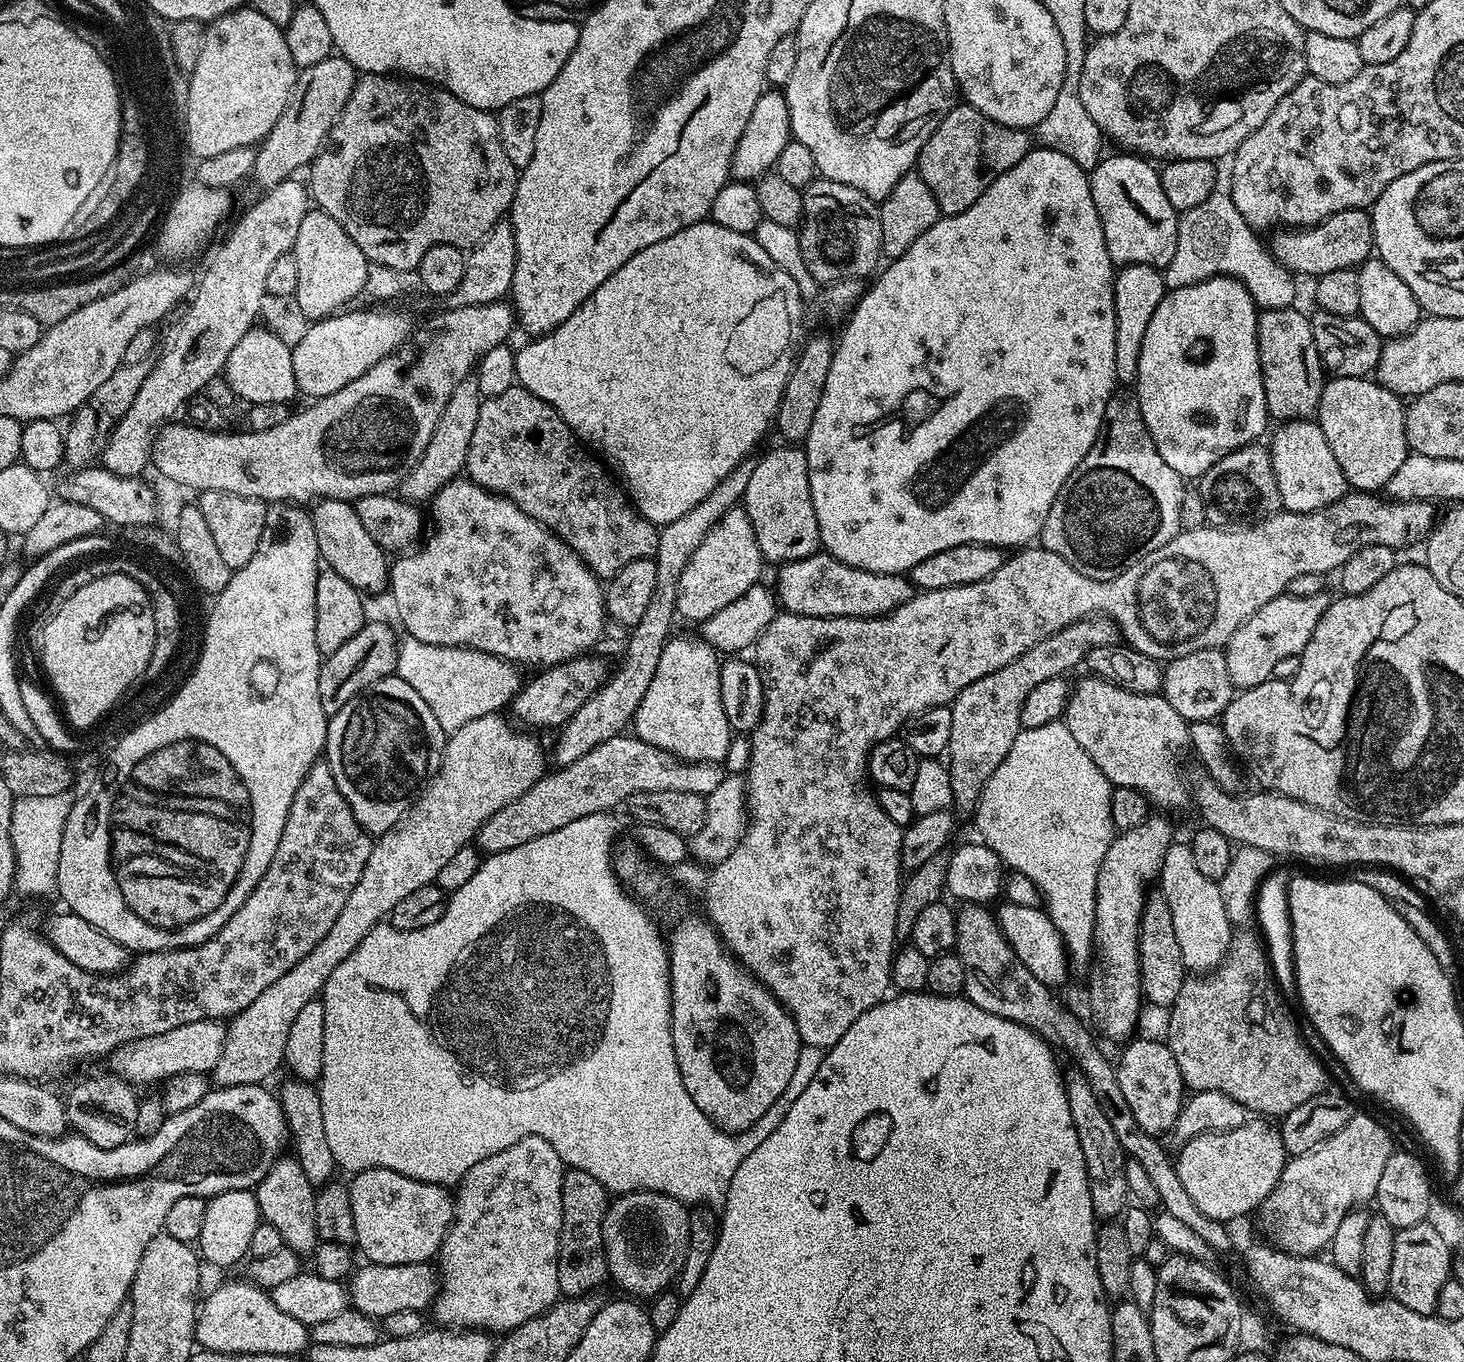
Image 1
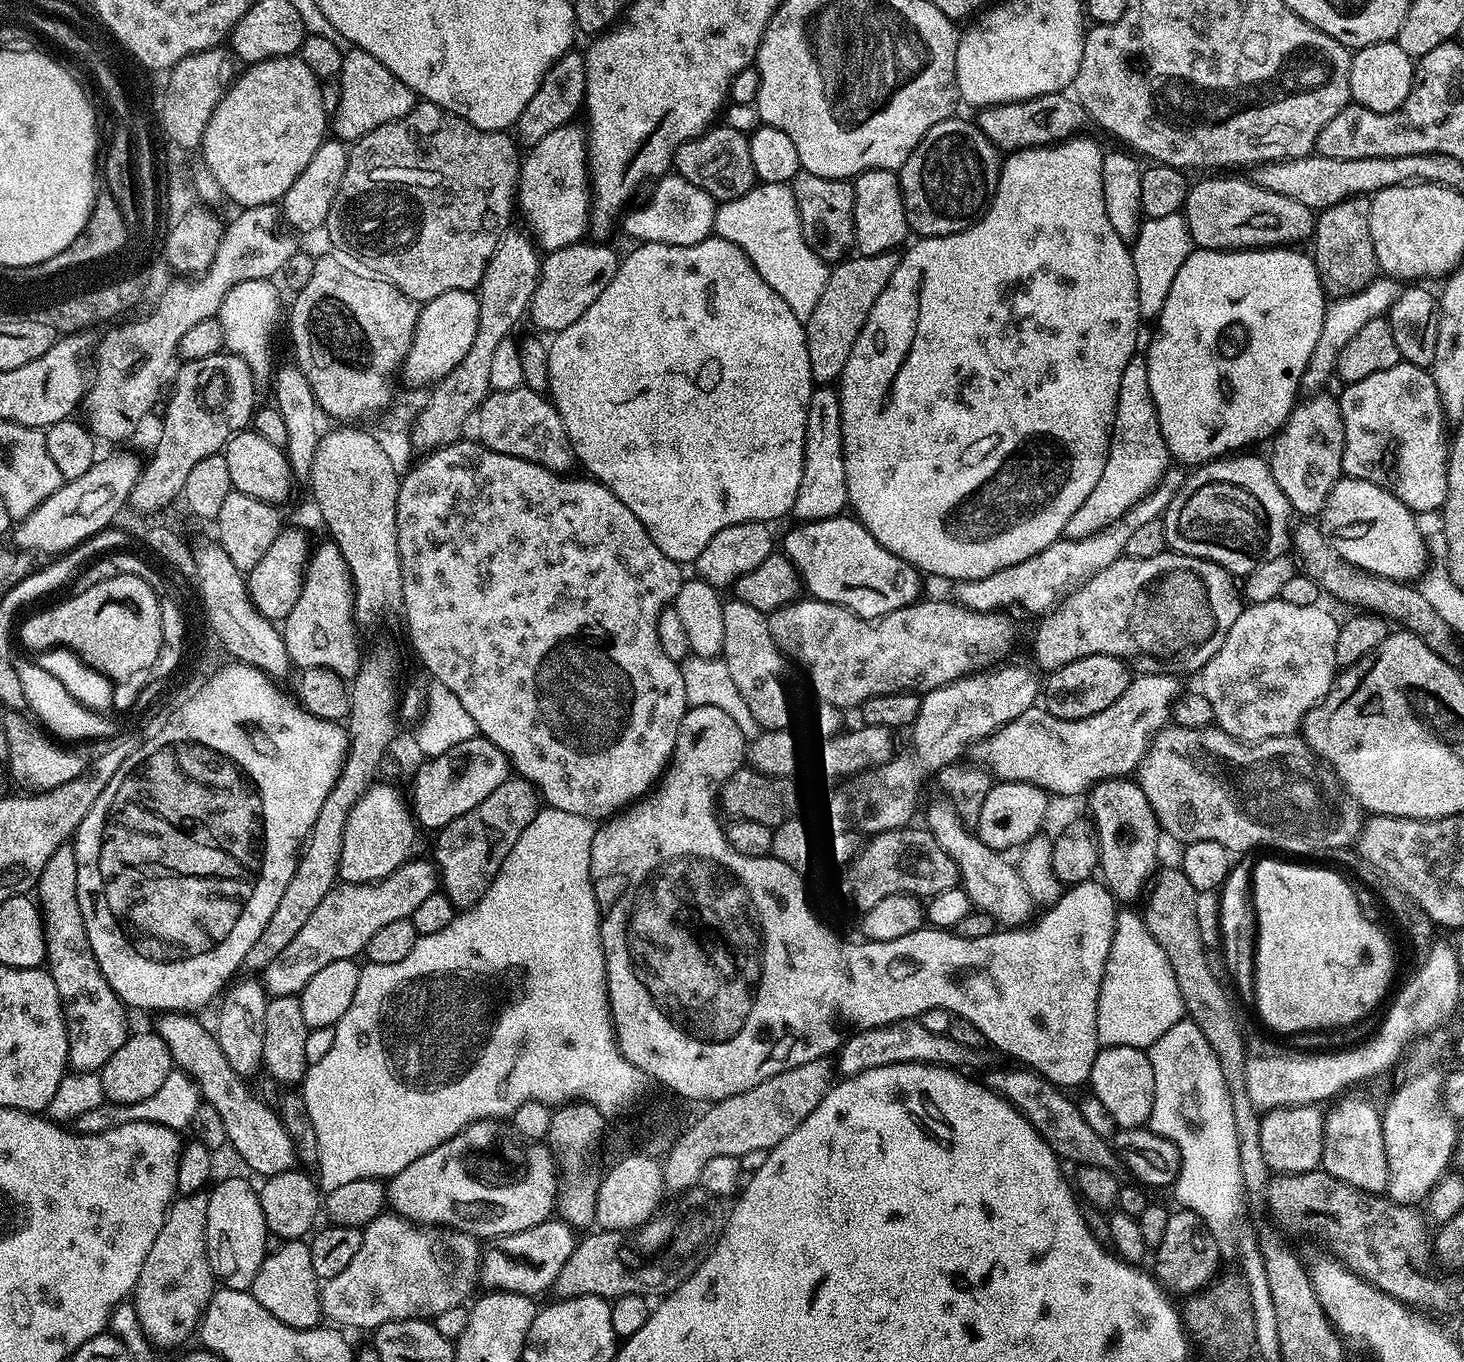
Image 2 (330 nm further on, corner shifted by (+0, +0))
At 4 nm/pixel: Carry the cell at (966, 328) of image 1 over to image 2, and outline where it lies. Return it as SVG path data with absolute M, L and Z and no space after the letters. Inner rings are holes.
M1073 138L1062 144L1047 148L1027 148L1021 152L1013 152L1001 163L1000 181L992 204L976 223L966 230L955 232L949 236L926 236L917 239L917 244L907 245L908 253L900 256L894 274L888 280L888 285L878 294L878 302L870 310L862 330L858 334L858 342L854 342L854 350L850 350L850 358L846 358L846 366L838 381L840 394L840 413L842 414L842 442L844 443L844 465L846 466L846 490L848 503L855 519L863 524L864 529L881 544L890 554L902 558L919 568L921 573L932 576L945 576L951 582L967 582L981 580L998 570L1006 570L1006 566L1018 566L1018 562L1026 562L1034 554L1046 550L1054 541L1061 539L1066 530L1066 522L1074 515L1074 510L1086 502L1090 490L1098 486L1098 478L1102 478L1102 470L1106 470L1108 447L1112 441L1112 423L1116 417L1118 402L1118 386L1122 386L1122 370L1126 370L1126 362L1137 355L1136 335L1140 332L1142 317L1138 310L1138 282L1134 278L1134 262L1131 247L1110 226L1110 217L1106 214L1106 202L1102 194L1102 162L1105 149L1099 148L1092 140Z

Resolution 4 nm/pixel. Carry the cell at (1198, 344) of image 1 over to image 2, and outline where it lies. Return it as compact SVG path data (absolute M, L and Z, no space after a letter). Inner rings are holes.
M1277 246L1259 250L1217 250L1214 248L1196 248L1182 262L1178 274L1174 274L1174 282L1164 299L1164 305L1158 317L1160 325L1156 328L1156 337L1146 351L1148 373L1150 374L1150 392L1154 398L1154 406L1158 414L1158 422L1162 430L1162 438L1168 447L1168 455L1173 461L1181 460L1188 466L1199 466L1210 460L1244 450L1247 444L1255 440L1275 437L1288 421L1288 416L1298 403L1296 391L1302 388L1304 371L1310 362L1310 354L1314 354L1314 346L1318 346L1318 334L1322 334L1326 293L1320 284L1320 275L1316 269L1316 261L1304 250L1292 246Z

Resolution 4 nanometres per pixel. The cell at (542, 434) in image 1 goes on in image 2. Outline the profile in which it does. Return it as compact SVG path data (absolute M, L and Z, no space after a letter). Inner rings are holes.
M523 386L505 392L489 391L474 417L475 435L498 454L510 454L526 462L534 462L557 474L571 473L577 463L572 452L572 442L566 434L566 426L551 399Z

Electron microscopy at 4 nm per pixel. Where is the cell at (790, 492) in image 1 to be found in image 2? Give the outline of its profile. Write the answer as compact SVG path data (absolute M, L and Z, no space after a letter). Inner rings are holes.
M816 386L813 387L812 397L808 403L806 438L804 439L804 469L791 515L797 516L797 521L811 522L839 516L848 507L840 394L835 387Z

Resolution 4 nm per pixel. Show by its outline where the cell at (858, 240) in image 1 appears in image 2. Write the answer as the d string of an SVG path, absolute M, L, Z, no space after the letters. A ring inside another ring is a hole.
M800 171L790 181L790 187L800 215L802 234L814 250L826 262L839 262L853 251L854 238L854 190L848 180L822 178L818 174Z

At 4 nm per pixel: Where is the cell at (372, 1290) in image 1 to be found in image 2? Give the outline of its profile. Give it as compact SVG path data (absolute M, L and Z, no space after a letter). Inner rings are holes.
M549 1218L543 1220L538 1226L530 1226L530 1230L522 1230L509 1236L499 1237L493 1243L496 1244L493 1248L485 1247L483 1249L480 1258L479 1283L485 1284L483 1287L488 1290L517 1292L523 1296L539 1297L539 1292L544 1292L547 1288L549 1291L553 1287L558 1276L558 1270L562 1270L562 1266L566 1264L566 1258L570 1258L570 1254L576 1249L577 1243L577 1233L559 1218Z

